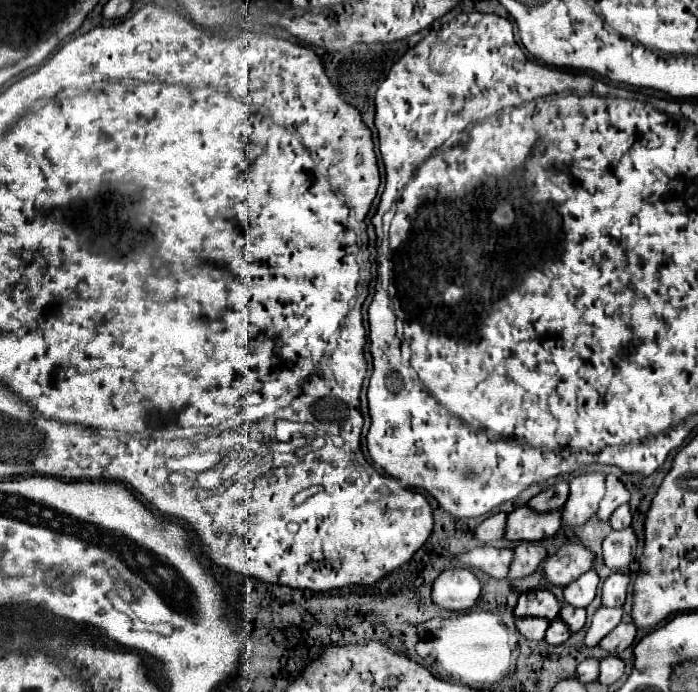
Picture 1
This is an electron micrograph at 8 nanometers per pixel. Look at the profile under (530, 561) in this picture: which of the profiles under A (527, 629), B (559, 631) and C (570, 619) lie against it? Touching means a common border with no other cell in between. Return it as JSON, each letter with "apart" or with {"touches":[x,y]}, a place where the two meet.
{"A":"apart","B":"apart","C":"apart"}

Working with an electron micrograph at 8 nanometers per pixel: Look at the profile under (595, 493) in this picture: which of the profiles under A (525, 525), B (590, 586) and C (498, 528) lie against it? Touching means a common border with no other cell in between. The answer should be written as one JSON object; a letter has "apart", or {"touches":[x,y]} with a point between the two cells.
{"A":{"touches":[561,518]},"B":"apart","C":"apart"}

